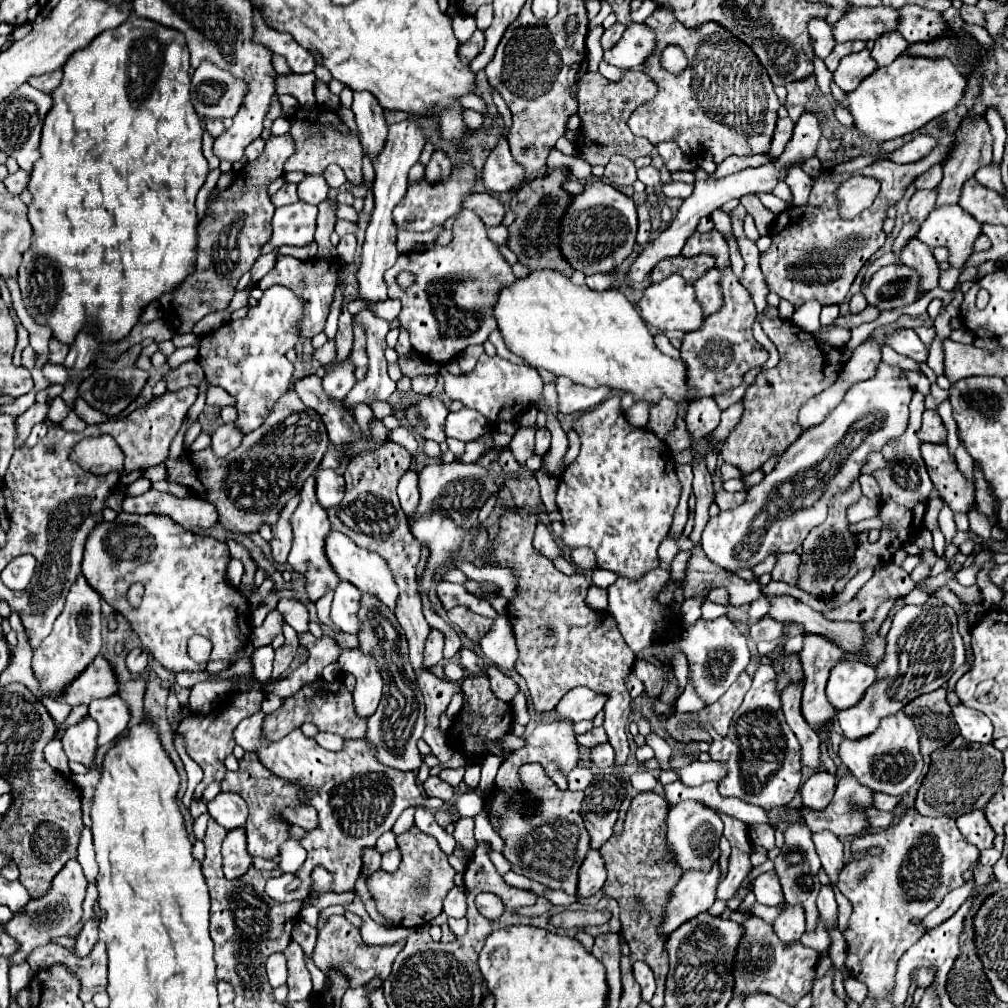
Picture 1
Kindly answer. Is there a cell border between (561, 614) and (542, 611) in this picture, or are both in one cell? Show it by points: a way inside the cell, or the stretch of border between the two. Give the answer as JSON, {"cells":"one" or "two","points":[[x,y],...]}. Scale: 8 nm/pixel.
{"cells":"one","points":[[552,612]]}

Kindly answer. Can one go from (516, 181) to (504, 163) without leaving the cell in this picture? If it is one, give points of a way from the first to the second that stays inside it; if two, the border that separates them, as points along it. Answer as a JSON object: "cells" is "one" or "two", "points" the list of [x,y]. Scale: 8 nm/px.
{"cells":"one","points":[[509,170]]}

